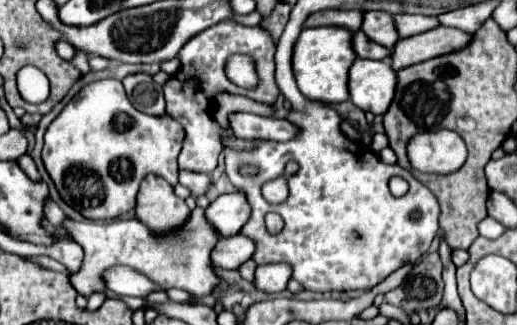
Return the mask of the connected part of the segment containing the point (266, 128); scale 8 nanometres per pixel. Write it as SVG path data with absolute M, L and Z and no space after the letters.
M231 113L229 123L237 139L247 141L289 141L297 129L287 119L259 117L253 113Z

